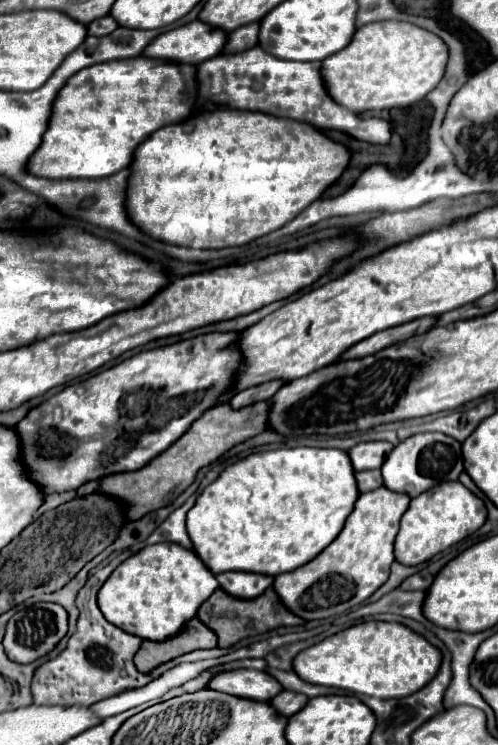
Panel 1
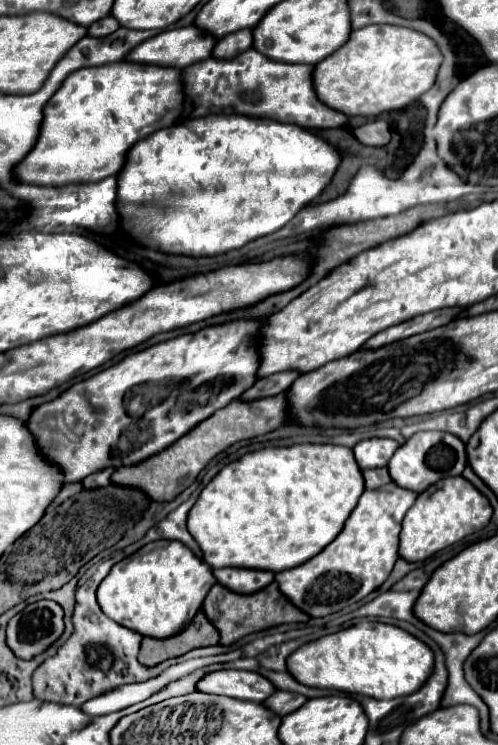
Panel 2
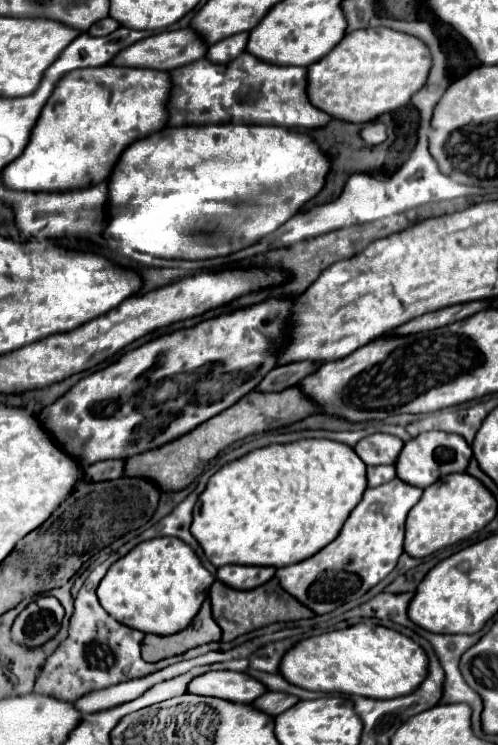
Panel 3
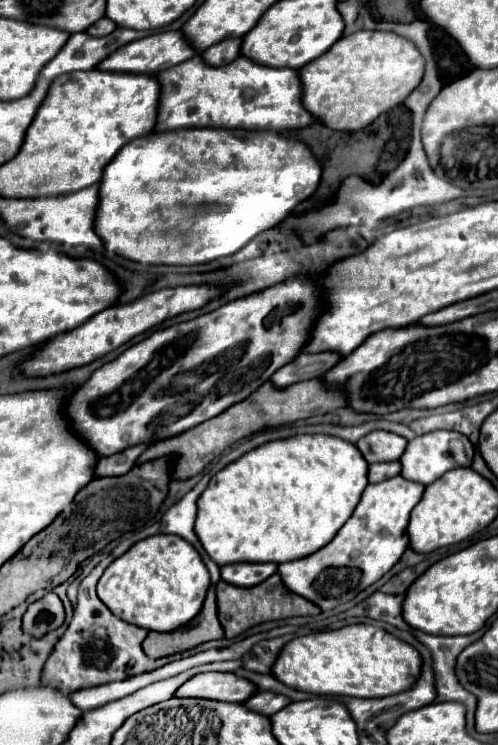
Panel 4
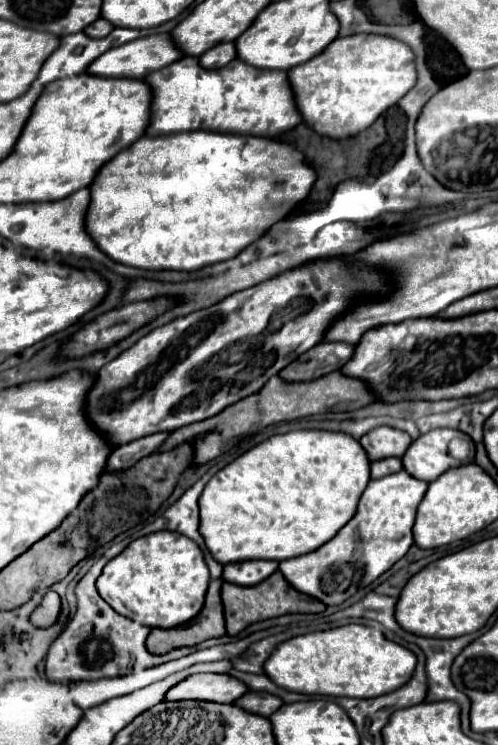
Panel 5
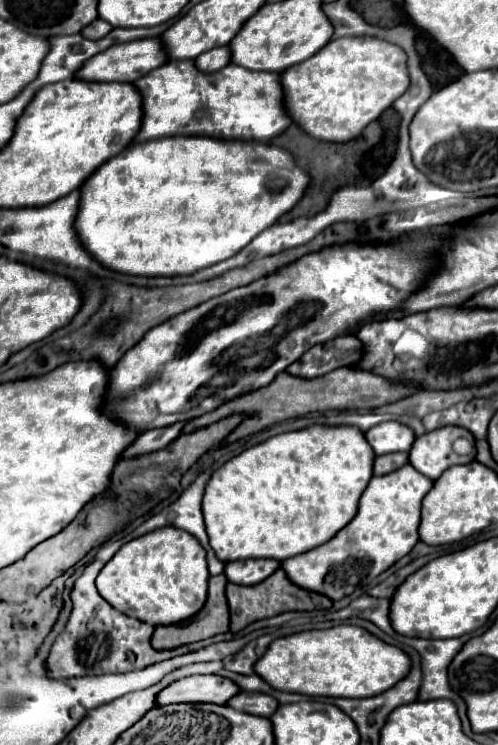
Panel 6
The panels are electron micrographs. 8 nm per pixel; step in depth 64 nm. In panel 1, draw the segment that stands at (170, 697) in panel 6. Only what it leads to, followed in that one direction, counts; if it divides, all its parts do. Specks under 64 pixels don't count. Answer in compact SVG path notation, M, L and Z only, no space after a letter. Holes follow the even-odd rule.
M250 668L222 672L214 680L210 680L208 686L212 690L234 694L234 696L240 696L240 698L262 700L262 702L272 700L282 690L280 682L274 680L274 676L270 676L268 672L250 670Z

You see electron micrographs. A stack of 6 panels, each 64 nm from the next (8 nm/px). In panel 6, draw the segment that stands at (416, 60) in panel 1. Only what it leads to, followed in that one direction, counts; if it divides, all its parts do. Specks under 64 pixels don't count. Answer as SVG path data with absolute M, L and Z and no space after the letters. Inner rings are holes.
M338 38L328 42L318 54L282 72L282 86L286 94L286 108L290 118L312 138L324 142L348 142L356 138L370 122L374 122L388 106L394 104L410 86L410 74L406 66L408 56L396 44L380 38Z

